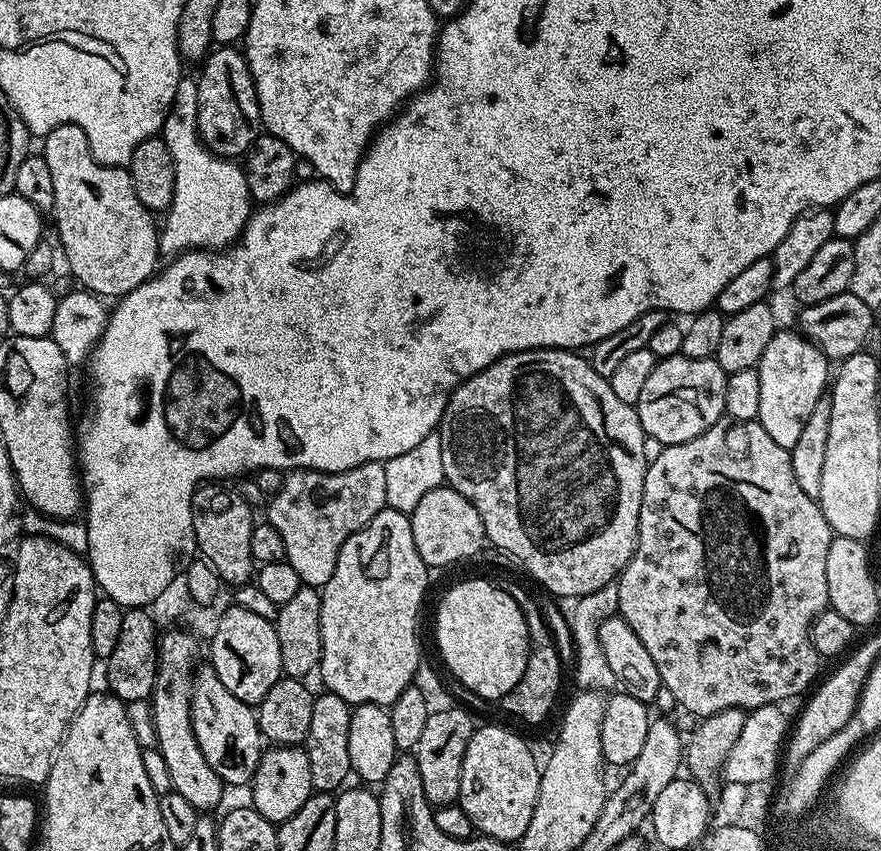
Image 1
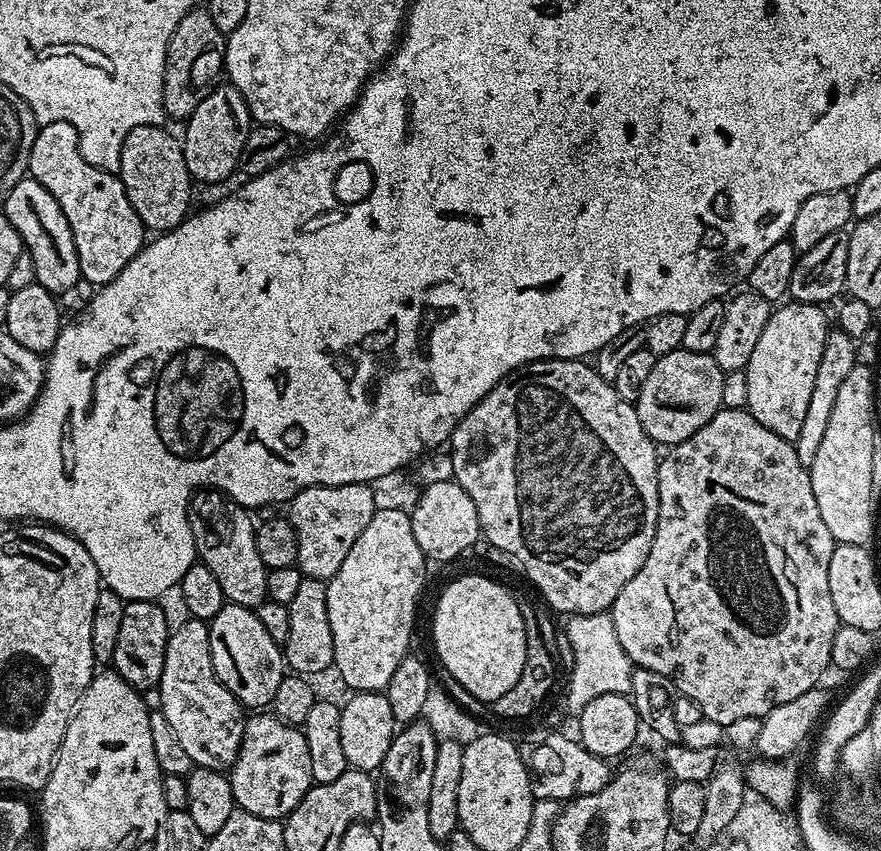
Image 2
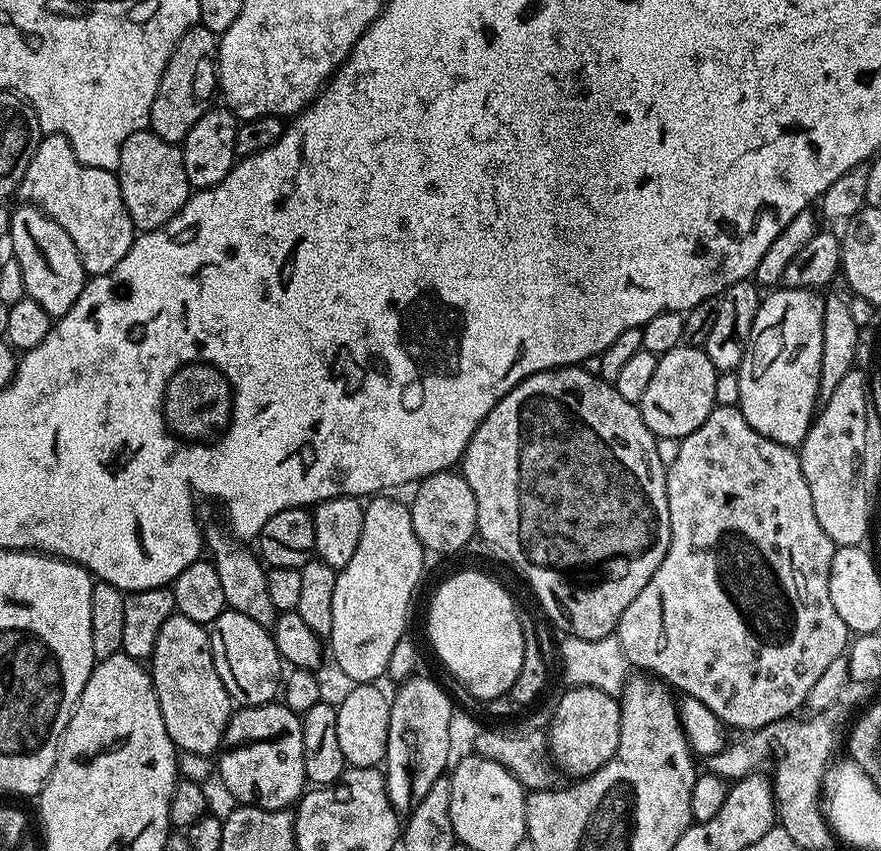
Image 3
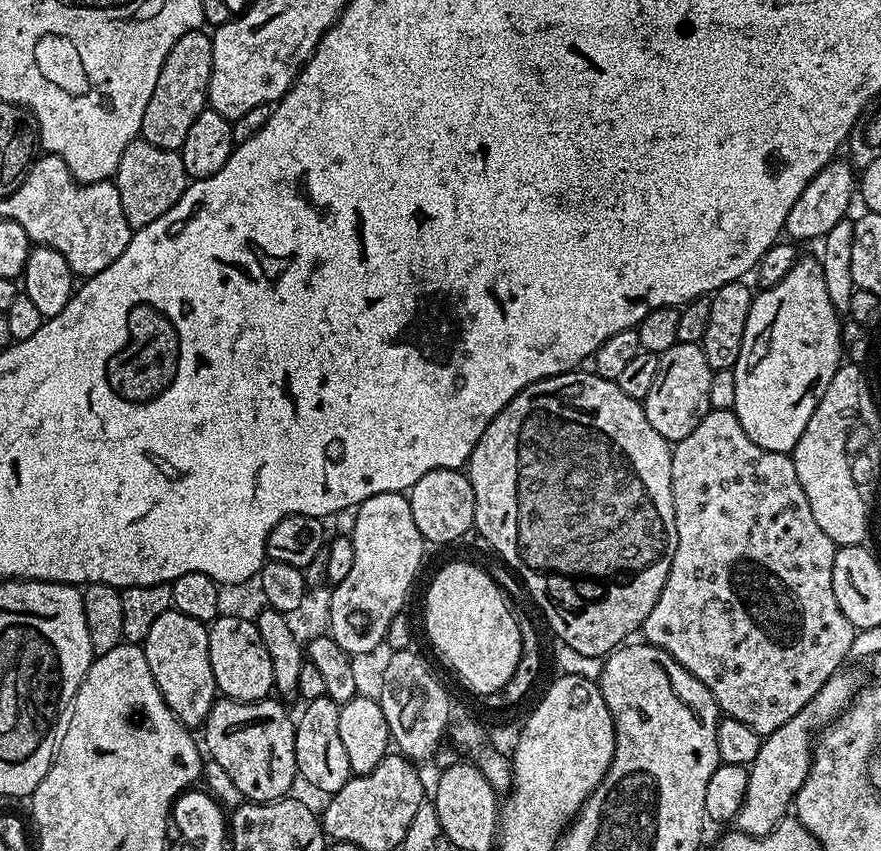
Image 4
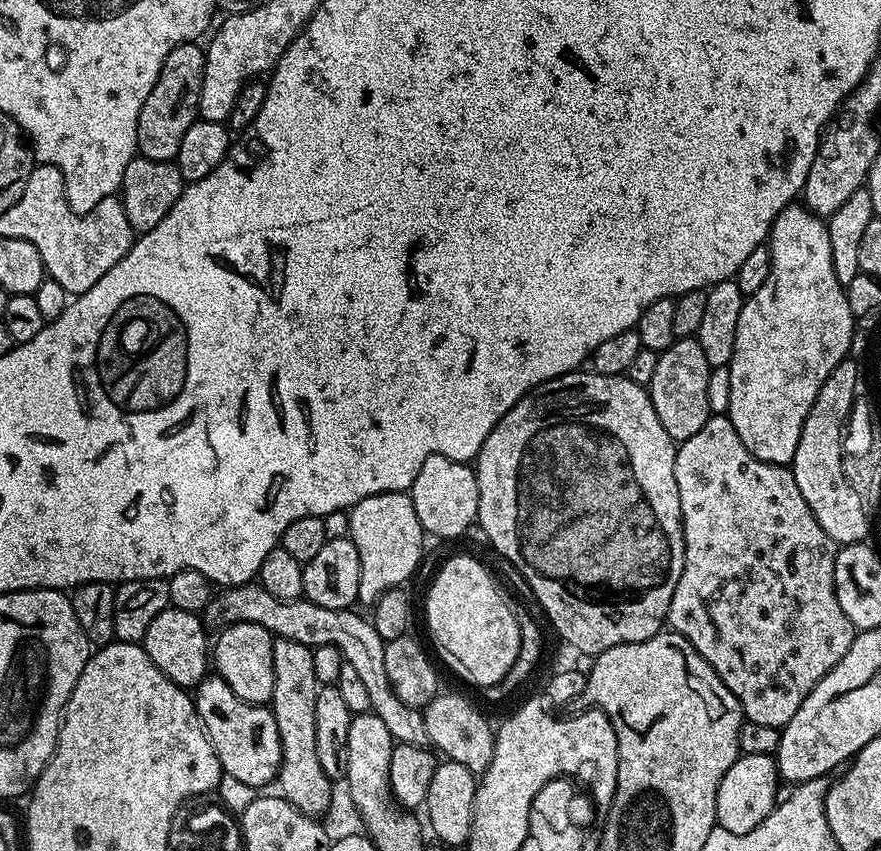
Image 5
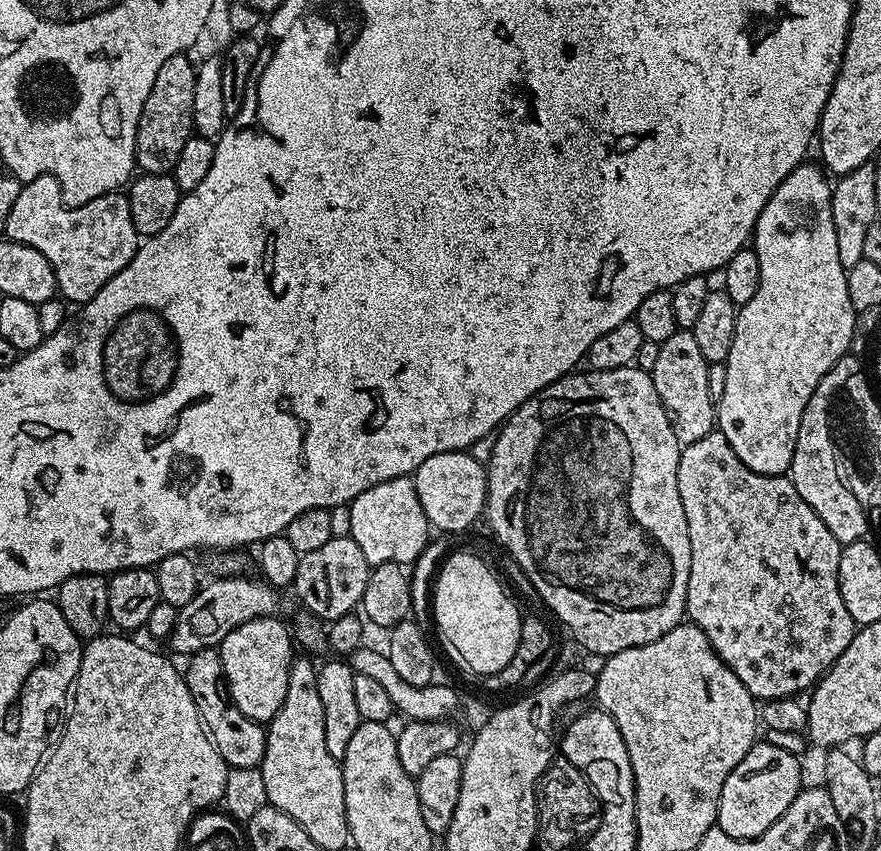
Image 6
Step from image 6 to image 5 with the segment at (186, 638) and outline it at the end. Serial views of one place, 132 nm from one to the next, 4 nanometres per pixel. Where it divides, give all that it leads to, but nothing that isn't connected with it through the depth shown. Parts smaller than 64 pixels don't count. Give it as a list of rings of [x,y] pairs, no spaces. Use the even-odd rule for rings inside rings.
[[[253,582],[217,591],[206,609],[206,620],[209,625],[220,624],[219,626],[250,622],[262,626],[273,637],[290,638],[290,642],[302,642],[310,649],[327,644],[334,646],[344,656],[344,663],[358,670],[362,683],[366,685],[366,691],[370,693],[370,711],[373,716],[382,718],[393,741],[419,748],[428,744],[423,711],[402,702],[402,698],[394,694],[390,678],[386,678],[386,642],[378,634],[378,630],[374,630],[367,615],[359,616],[352,608],[326,610],[326,606],[318,606],[303,598],[279,600],[274,598],[274,594],[266,594],[266,590],[259,583]]]

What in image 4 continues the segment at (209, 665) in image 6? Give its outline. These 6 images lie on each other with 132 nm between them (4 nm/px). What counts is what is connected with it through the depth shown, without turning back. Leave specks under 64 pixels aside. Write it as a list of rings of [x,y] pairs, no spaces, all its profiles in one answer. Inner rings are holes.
[[[227,698],[217,699],[213,704],[210,714],[206,718],[206,722],[202,726],[204,732],[204,740],[202,736],[202,744],[206,749],[207,755],[214,762],[218,762],[218,766],[222,766],[222,770],[226,770],[226,774],[230,774],[230,779],[234,781],[234,786],[238,786],[241,797],[245,801],[255,802],[257,804],[265,804],[271,800],[282,800],[289,795],[288,792],[292,788],[292,783],[297,783],[298,773],[296,771],[296,755],[294,754],[294,738],[296,737],[296,726],[293,717],[288,717],[288,712],[273,698],[265,698],[263,700],[229,700]]]

